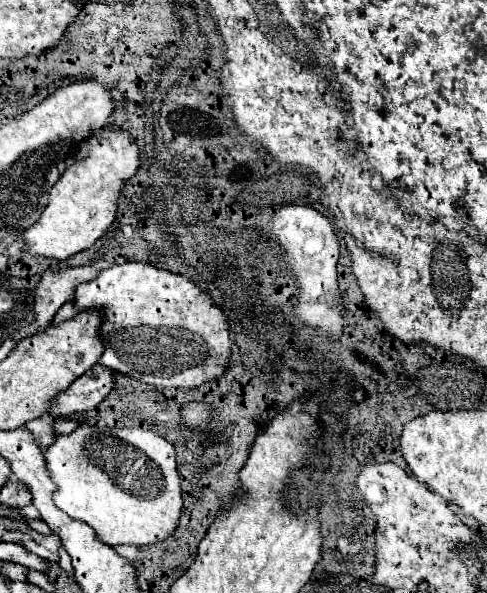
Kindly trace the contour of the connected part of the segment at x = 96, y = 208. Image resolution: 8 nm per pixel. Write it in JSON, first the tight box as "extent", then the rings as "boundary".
{"extent":[19,131,139,261],"boundary":[[[99,131],[83,143],[77,155],[75,163],[65,169],[49,191],[49,205],[37,223],[19,235],[19,241],[25,245],[25,253],[65,261],[71,255],[89,249],[113,223],[115,203],[123,181],[133,177],[139,167],[139,149],[135,141],[125,131],[111,131],[109,135]]]}

